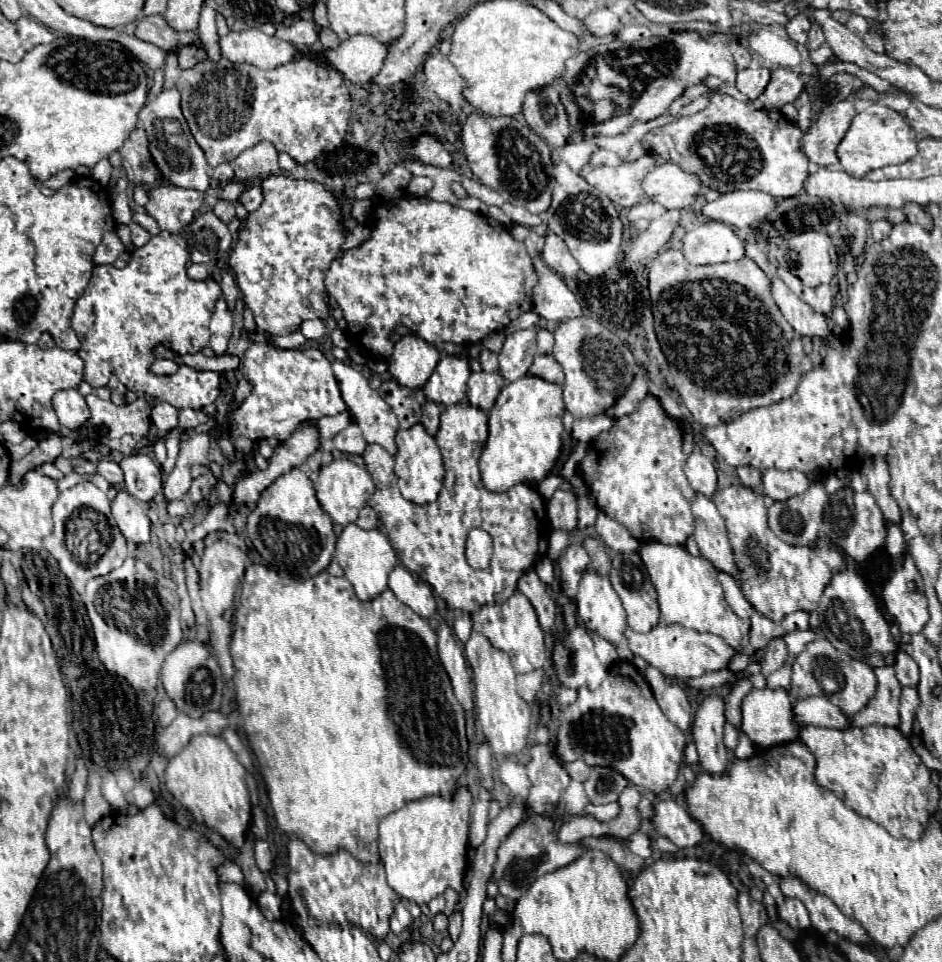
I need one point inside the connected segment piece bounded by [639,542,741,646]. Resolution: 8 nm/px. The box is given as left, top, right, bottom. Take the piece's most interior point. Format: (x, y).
(689, 593)

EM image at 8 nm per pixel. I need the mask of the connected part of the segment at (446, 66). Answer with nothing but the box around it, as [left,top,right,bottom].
[423,50,467,108]

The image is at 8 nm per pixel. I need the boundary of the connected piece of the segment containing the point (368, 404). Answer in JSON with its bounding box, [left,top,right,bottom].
[333,360,399,454]

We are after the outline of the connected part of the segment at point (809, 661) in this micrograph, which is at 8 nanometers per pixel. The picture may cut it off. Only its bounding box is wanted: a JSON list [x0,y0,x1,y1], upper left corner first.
[789,640,877,714]

